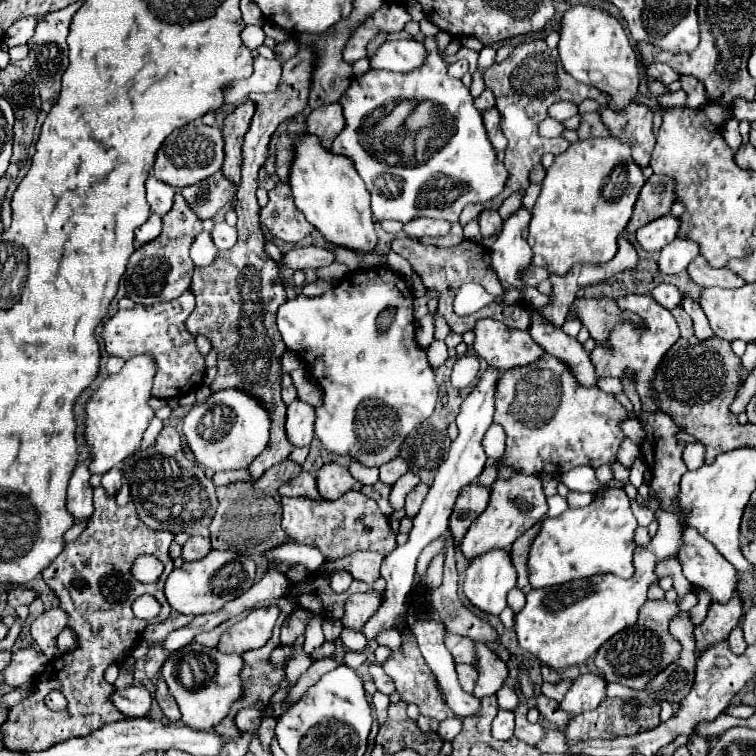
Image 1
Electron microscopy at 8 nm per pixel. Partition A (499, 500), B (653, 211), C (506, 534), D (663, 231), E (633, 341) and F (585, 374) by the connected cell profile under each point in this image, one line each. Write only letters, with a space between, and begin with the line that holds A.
A C
B
D
E
F

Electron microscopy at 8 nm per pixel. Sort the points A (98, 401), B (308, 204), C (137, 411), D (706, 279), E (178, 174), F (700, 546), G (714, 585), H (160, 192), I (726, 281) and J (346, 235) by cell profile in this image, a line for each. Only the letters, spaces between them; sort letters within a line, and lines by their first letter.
A C
B J
D I
E
F G
H

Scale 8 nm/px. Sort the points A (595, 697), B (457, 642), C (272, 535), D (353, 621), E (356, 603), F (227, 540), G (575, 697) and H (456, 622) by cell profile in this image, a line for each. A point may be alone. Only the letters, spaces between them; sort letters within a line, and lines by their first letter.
A G
B
C F
D E
H

